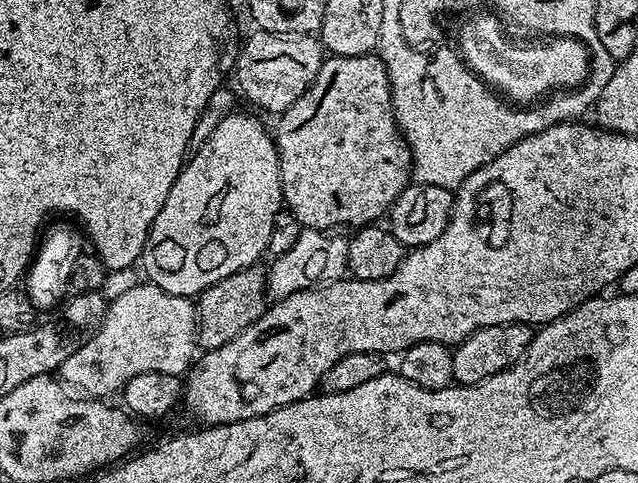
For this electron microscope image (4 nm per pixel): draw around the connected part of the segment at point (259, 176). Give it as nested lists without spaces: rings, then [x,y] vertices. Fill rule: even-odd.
[[[236,112],[222,115],[207,133],[203,146],[186,159],[175,186],[171,186],[171,194],[167,194],[167,202],[163,202],[163,210],[155,214],[140,263],[145,264],[148,283],[167,290],[167,294],[196,298],[219,278],[258,263],[260,256],[269,251],[271,226],[283,211],[277,142],[270,129],[268,132],[255,117]]]

